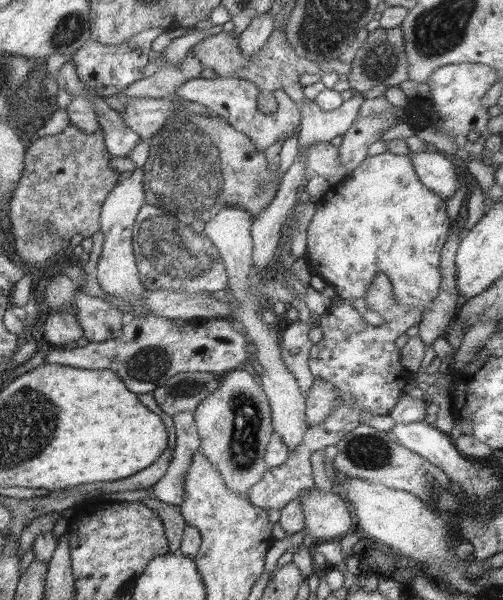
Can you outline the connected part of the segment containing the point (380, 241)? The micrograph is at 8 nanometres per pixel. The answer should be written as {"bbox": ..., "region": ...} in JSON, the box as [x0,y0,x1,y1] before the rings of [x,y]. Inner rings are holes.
{"bbox":[305,151,452,327],"region":[[[388,151],[374,156],[367,156],[367,158],[358,167],[355,167],[343,180],[344,181],[337,183],[333,187],[330,187],[329,191],[320,198],[316,203],[316,211],[314,211],[312,219],[310,219],[306,226],[307,253],[305,262],[307,263],[307,267],[309,267],[308,269],[310,269],[312,274],[324,279],[326,285],[336,289],[337,295],[348,301],[354,309],[360,312],[360,315],[366,320],[366,323],[374,327],[380,327],[385,322],[384,317],[376,310],[370,309],[367,304],[367,291],[369,291],[371,281],[373,281],[373,277],[375,277],[377,273],[387,275],[391,283],[395,303],[407,305],[407,307],[413,307],[413,309],[422,309],[422,312],[424,312],[434,301],[435,296],[439,294],[439,290],[441,289],[441,251],[447,240],[449,228],[452,226],[452,223],[449,221],[449,215],[447,214],[448,201],[442,199],[442,196],[436,195],[434,191],[430,191],[428,187],[425,187],[420,182],[410,158],[407,155],[394,155]]]}

